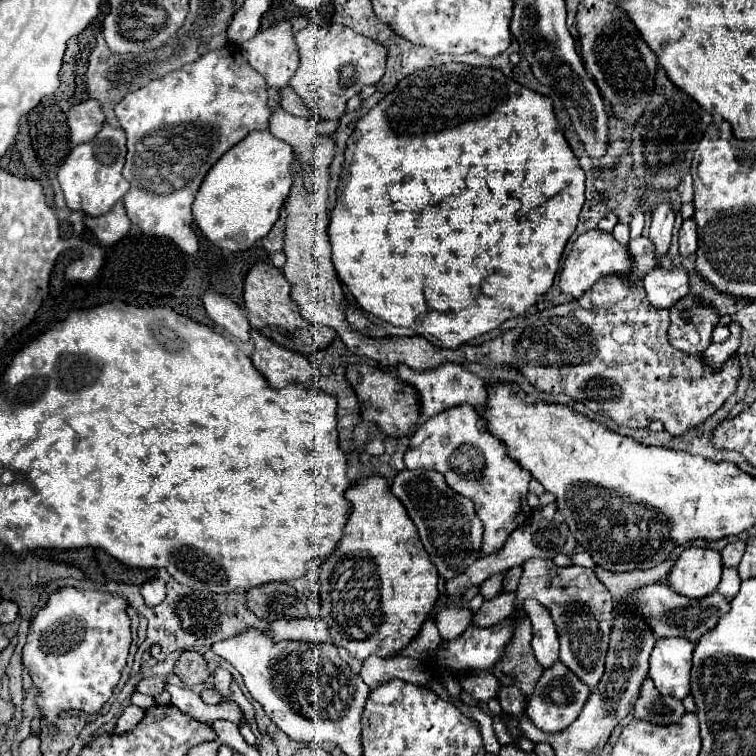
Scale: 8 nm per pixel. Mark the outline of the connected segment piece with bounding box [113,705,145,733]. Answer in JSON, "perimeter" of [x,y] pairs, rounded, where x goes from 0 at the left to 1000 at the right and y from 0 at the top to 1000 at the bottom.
{"perimeter":[[[171,933],[171,935],[163,940],[163,946],[157,948],[155,962],[152,962],[149,970],[160,970],[160,967],[171,967],[171,964],[176,964],[189,948],[192,948],[192,938],[179,935],[179,933]]]}

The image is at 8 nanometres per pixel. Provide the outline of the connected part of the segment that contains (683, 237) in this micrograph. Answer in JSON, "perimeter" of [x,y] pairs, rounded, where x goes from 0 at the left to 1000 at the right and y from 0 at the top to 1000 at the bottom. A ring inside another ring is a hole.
{"perimeter":[[[906,290],[898,303],[898,335],[914,337],[922,332],[922,295],[917,290]]]}

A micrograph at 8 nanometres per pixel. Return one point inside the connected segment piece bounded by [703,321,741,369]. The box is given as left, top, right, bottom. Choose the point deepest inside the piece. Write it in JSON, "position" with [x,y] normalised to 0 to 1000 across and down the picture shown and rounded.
{"position":[950,467]}

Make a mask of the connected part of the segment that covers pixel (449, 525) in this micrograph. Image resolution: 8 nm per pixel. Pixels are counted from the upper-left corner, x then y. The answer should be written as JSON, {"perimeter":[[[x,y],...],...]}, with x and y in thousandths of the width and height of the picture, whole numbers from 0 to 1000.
{"perimeter":[[[533,620],[522,628],[517,649],[525,660],[530,660],[554,702],[562,729],[589,769],[610,761],[626,742],[631,742],[631,724],[636,721],[639,702],[636,689],[626,676],[626,665],[620,665],[620,660],[610,660],[602,649],[594,649],[583,626],[565,620]]]}

